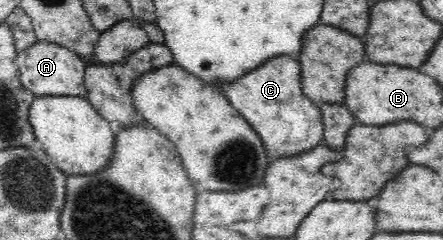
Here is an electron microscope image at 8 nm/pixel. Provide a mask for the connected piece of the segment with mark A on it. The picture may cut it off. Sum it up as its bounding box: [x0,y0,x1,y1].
[16,40,86,98]

